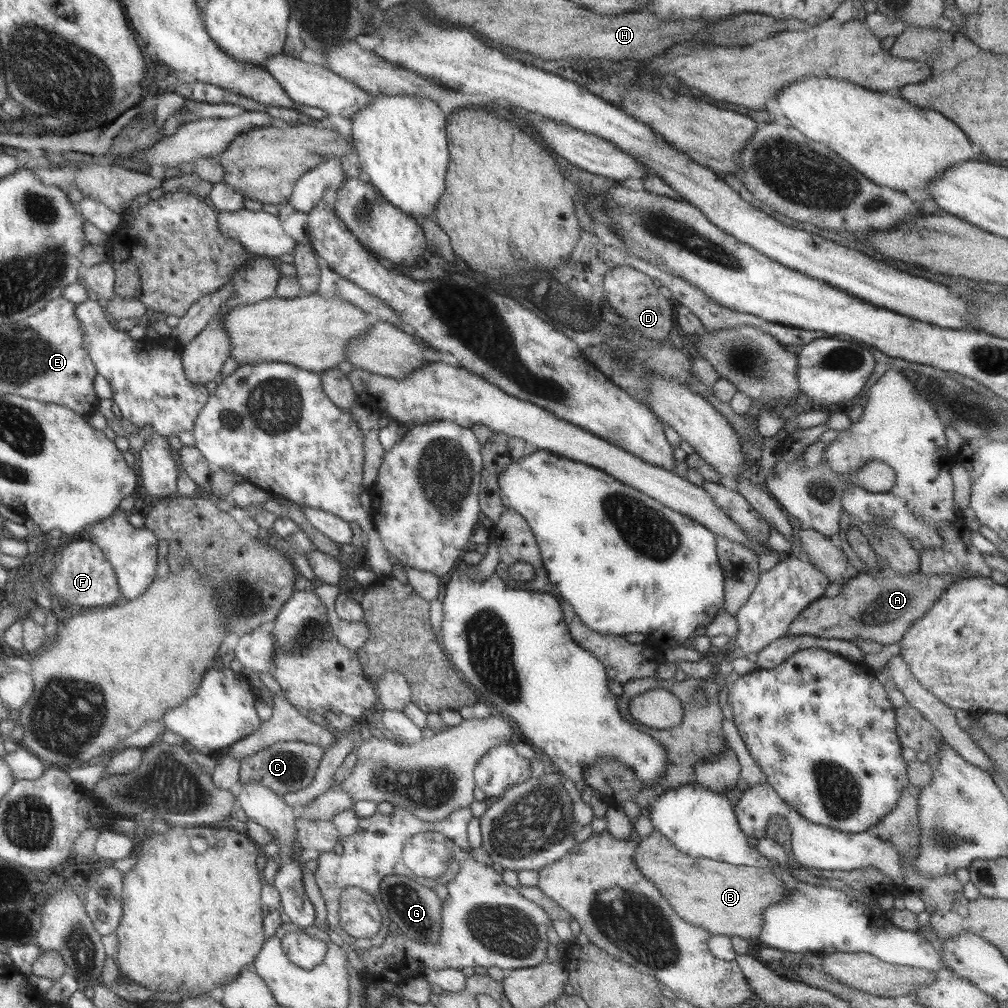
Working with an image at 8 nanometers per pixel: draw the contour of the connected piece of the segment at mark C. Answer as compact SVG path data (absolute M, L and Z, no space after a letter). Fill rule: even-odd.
M301 741L276 742L267 748L254 752L241 759L239 766L239 784L259 783L280 796L287 792L303 790L313 778L315 770L323 756L324 749L319 745Z

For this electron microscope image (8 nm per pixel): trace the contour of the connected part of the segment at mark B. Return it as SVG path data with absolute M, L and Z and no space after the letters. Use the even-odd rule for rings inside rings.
M657 830L641 838L633 852L633 863L641 875L658 888L679 918L693 926L703 928L709 935L756 939L761 933L763 911L788 896L788 888L772 874L771 868L753 868L707 860L703 857L692 857L675 848L675 845Z

